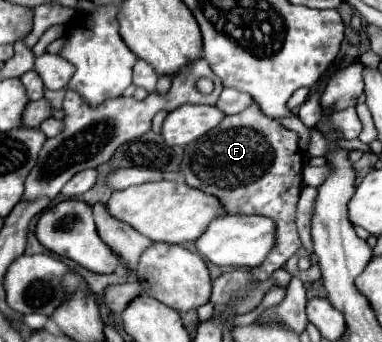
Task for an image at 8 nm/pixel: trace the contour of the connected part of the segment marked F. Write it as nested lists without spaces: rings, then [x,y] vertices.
[[[253,105],[237,115],[227,115],[221,125],[217,125],[207,135],[189,143],[183,151],[183,159],[179,165],[181,173],[185,175],[187,185],[215,195],[223,203],[227,213],[231,213],[231,215],[235,215],[235,213],[237,215],[265,215],[265,217],[275,219],[277,243],[275,243],[269,259],[263,265],[251,269],[253,277],[259,281],[269,279],[271,273],[275,269],[283,267],[283,263],[289,257],[293,257],[297,253],[297,249],[301,247],[301,239],[299,239],[297,225],[295,225],[295,209],[297,209],[301,183],[303,183],[303,155],[301,155],[301,149],[297,143],[299,143],[299,135],[295,131],[281,127],[279,121],[267,117],[257,105]]]

